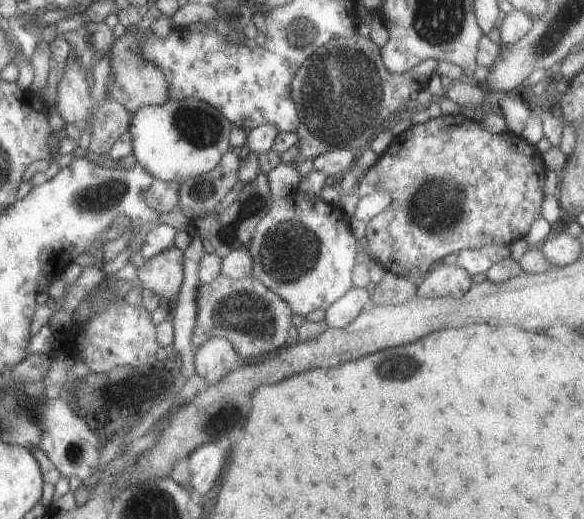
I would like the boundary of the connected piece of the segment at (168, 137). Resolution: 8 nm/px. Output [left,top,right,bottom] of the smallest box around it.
[128,97,233,183]

